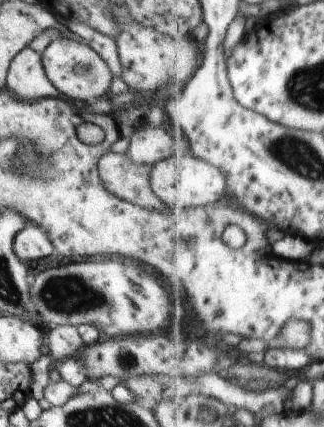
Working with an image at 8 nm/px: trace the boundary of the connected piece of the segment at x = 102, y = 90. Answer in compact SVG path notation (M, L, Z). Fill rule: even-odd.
M60 36L49 43L41 57L49 81L65 99L82 104L109 96L113 74L103 58L85 42Z

